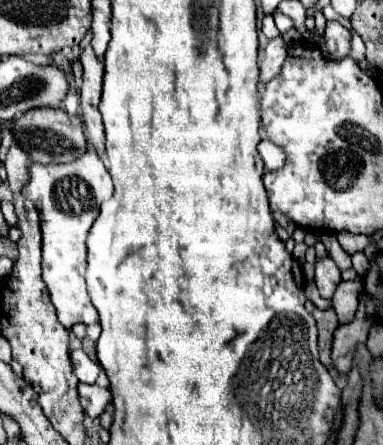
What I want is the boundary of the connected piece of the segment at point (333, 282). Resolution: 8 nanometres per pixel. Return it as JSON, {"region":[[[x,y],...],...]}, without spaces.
{"region":[[[321,258],[315,262],[315,284],[321,297],[330,300],[339,282],[341,282],[341,270],[331,258]]]}

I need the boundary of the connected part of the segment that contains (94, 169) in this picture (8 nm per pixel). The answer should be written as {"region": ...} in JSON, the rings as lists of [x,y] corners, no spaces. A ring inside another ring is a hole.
{"region":[[[89,150],[85,152],[81,158],[77,158],[77,162],[69,162],[69,164],[29,164],[29,182],[25,184],[25,188],[21,188],[23,198],[29,198],[35,202],[39,218],[41,218],[41,232],[43,232],[43,280],[49,288],[51,294],[51,302],[57,310],[57,318],[63,326],[71,328],[73,324],[93,324],[99,321],[99,314],[95,310],[95,306],[91,304],[87,286],[85,286],[85,268],[87,268],[87,234],[99,214],[99,206],[101,202],[105,202],[107,198],[111,198],[113,194],[113,182],[111,176],[107,172],[107,168],[103,166],[103,162],[99,160],[97,152]]]}

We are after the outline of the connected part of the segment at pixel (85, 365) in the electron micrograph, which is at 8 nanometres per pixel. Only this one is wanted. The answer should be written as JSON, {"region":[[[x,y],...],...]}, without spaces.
{"region":[[[73,350],[73,352],[71,352],[71,364],[73,364],[75,376],[77,376],[81,382],[85,382],[85,384],[95,382],[97,376],[99,376],[99,372],[101,372],[99,364],[95,364],[95,362],[85,354],[85,350]]]}

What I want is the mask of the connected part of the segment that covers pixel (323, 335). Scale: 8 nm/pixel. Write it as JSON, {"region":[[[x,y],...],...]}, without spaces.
{"region":[[[305,302],[305,308],[313,308],[311,314],[317,322],[317,328],[319,328],[319,342],[317,342],[319,344],[319,360],[325,366],[331,366],[331,340],[333,340],[335,328],[339,326],[337,324],[337,314],[335,314],[333,308],[319,310],[311,302]]]}

